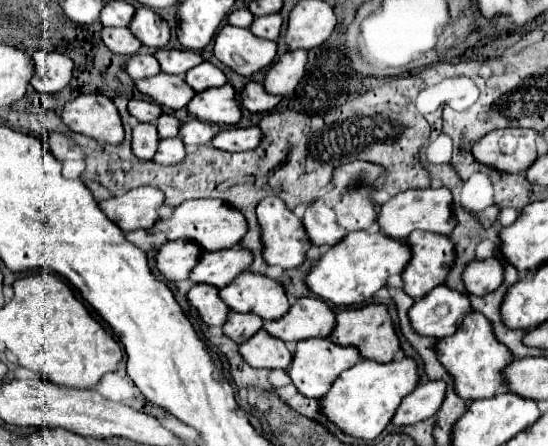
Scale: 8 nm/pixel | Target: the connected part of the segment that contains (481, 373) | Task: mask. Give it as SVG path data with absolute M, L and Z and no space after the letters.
M471 312L459 330L453 336L441 338L437 342L437 356L439 362L447 368L447 372L455 380L455 392L463 398L469 400L479 400L479 398L493 398L497 390L505 388L505 368L513 364L515 356L495 340L495 334L491 332L491 322L485 316L479 316L479 312Z

